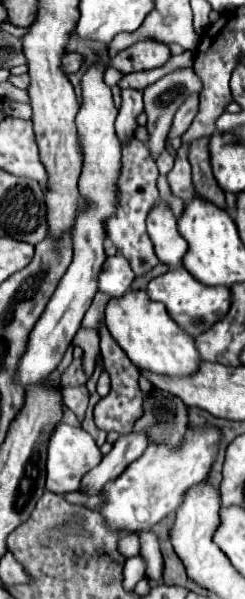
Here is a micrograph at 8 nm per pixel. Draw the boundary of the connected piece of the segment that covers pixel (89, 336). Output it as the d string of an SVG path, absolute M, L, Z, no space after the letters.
M79 328L77 336L73 338L73 344L81 346L85 356L83 356L83 368L87 372L87 376L93 374L95 370L95 354L99 354L99 336L93 328Z

